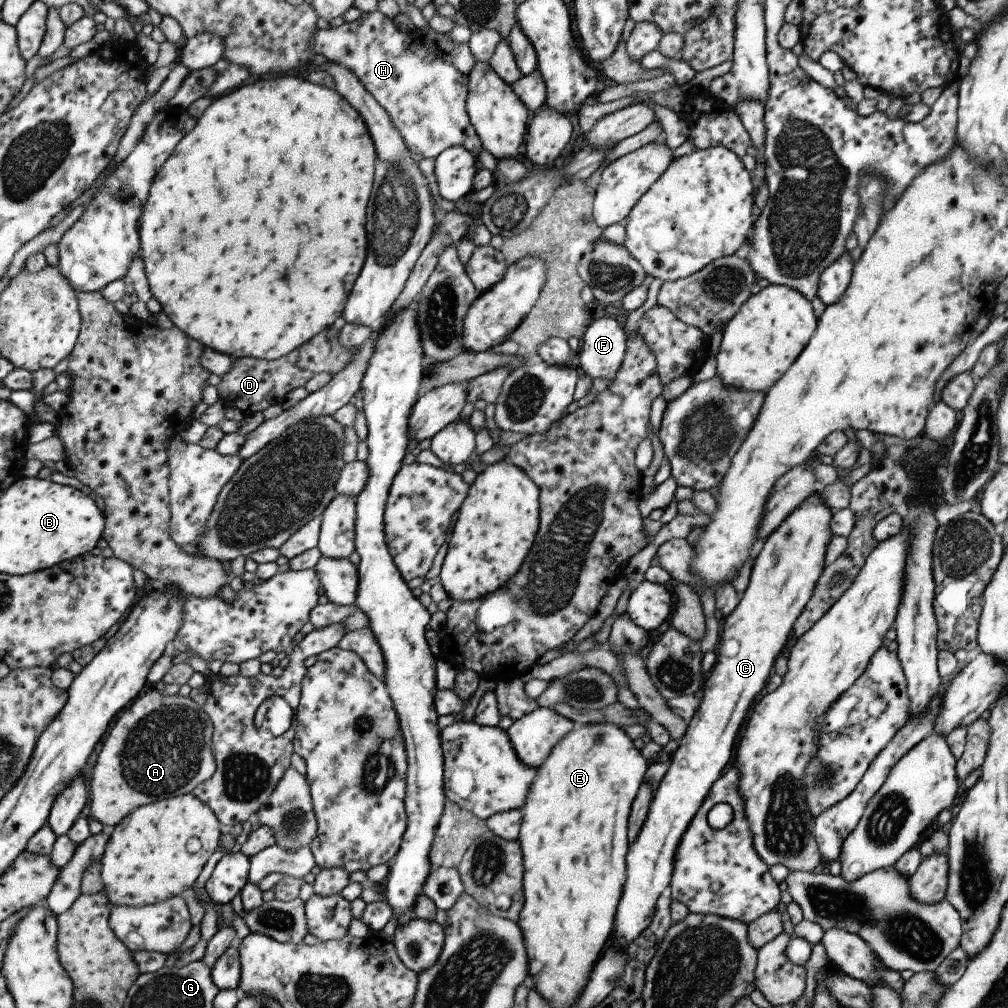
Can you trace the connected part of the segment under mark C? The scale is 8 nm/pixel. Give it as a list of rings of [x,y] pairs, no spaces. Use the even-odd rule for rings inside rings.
[[[811,494],[793,508],[779,528],[763,542],[763,550],[755,554],[757,558],[753,560],[749,584],[735,610],[724,618],[717,660],[713,670],[705,675],[703,702],[693,712],[685,733],[677,742],[677,749],[669,756],[669,768],[655,789],[641,830],[635,842],[628,845],[627,880],[613,928],[617,948],[621,950],[623,946],[626,950],[651,922],[657,896],[669,886],[679,838],[715,780],[733,762],[736,742],[748,714],[763,695],[775,658],[785,646],[793,623],[811,598],[815,582],[825,566],[824,555],[833,536],[829,530],[832,512],[817,494]]]

